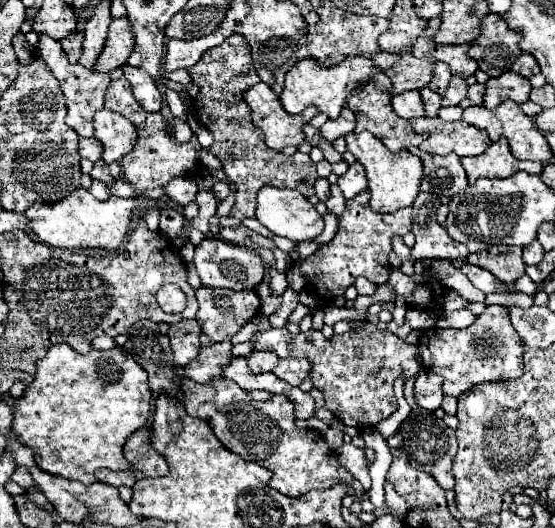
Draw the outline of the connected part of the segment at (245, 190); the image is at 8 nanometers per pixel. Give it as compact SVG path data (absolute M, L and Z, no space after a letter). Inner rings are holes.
M233 34L225 38L223 44L207 50L201 56L201 60L189 68L189 74L193 82L201 88L199 96L193 100L197 120L215 138L209 152L221 160L227 178L237 186L231 216L239 220L253 218L255 216L255 196L267 184L297 190L305 198L311 198L315 194L317 172L315 172L315 162L309 158L309 154L295 152L293 156L285 156L281 152L273 152L263 142L261 130L253 126L251 122L251 112L243 100L243 92L261 80L253 68L251 48L243 36Z

